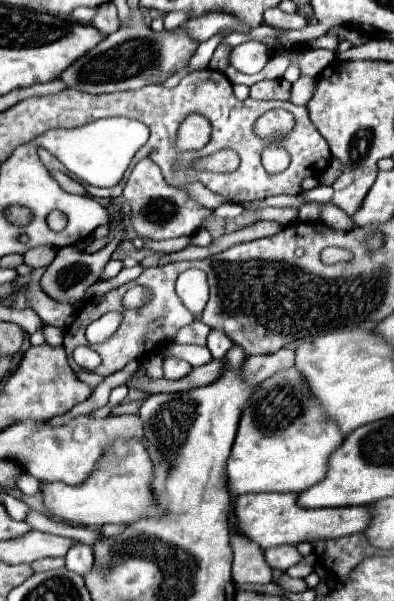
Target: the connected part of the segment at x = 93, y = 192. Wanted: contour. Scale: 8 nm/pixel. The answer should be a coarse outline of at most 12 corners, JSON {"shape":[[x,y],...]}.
{"shape":[[128,176],[114,188],[86,186],[90,196],[118,198],[124,190]]}

